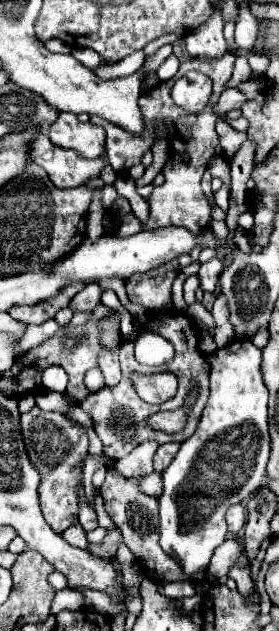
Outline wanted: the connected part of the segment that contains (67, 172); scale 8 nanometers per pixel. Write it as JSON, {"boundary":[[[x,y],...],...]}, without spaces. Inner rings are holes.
{"boundary":[[[37,133],[29,141],[29,161],[41,165],[55,187],[79,187],[91,177],[99,177],[105,169],[105,159],[85,159],[73,149],[55,147],[45,133]]]}

